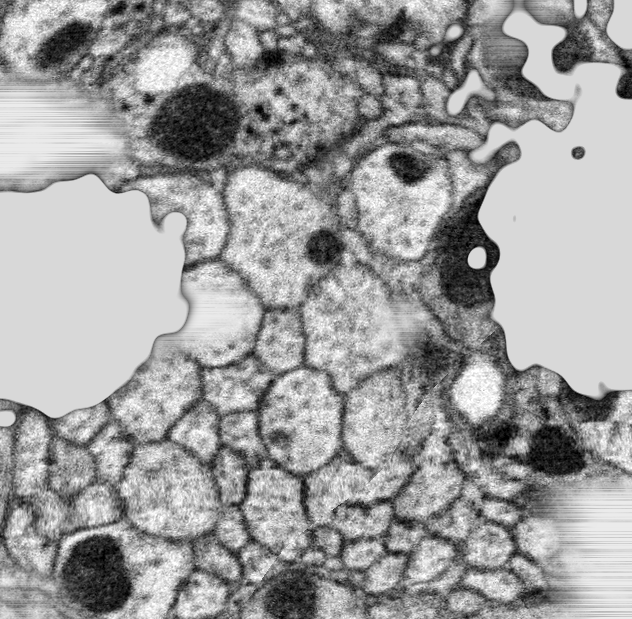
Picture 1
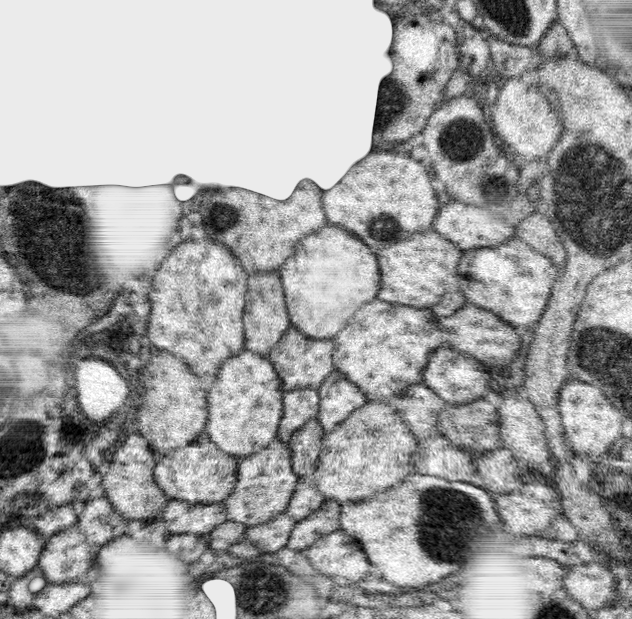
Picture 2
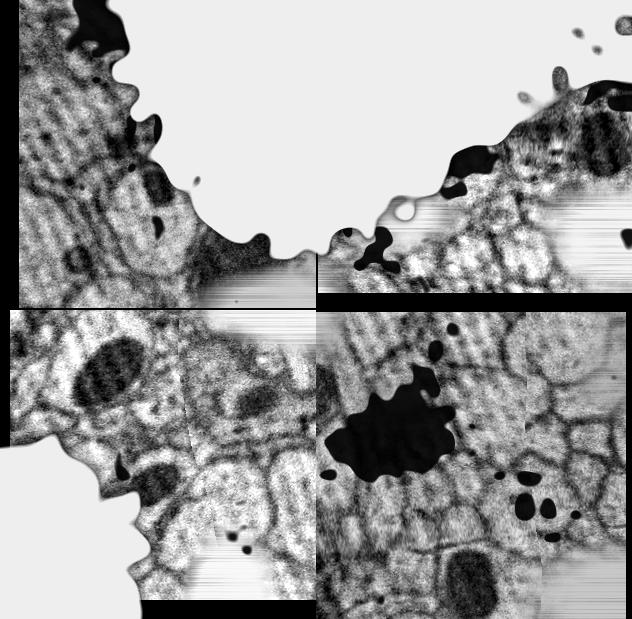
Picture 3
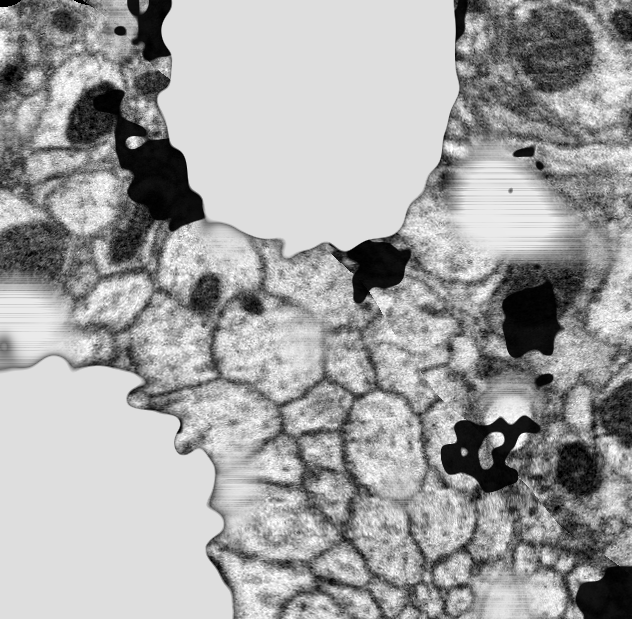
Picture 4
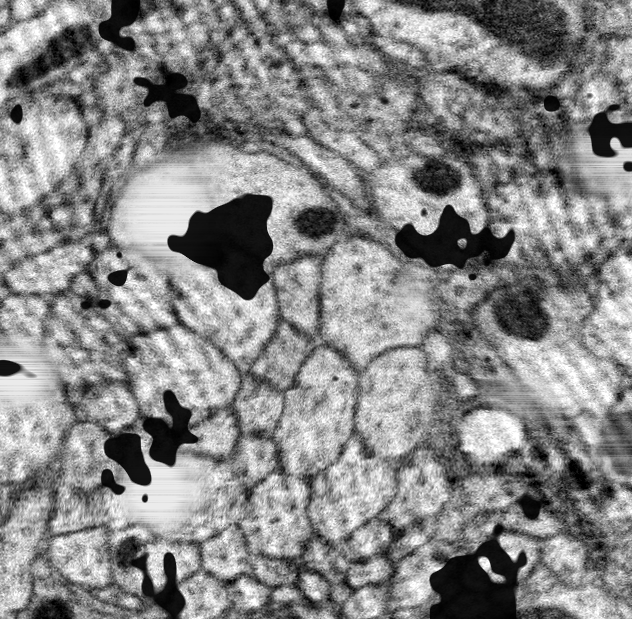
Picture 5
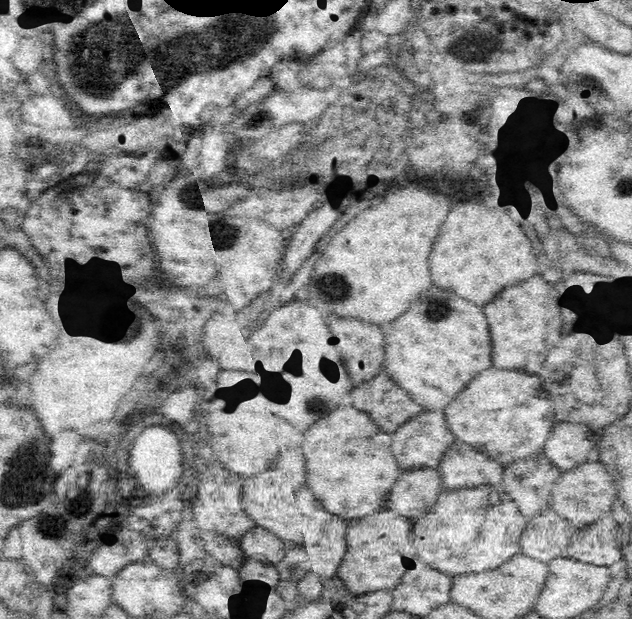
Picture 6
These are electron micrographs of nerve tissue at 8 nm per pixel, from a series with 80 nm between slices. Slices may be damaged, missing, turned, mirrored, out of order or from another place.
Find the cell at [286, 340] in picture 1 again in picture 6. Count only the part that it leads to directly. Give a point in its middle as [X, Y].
[360, 343]

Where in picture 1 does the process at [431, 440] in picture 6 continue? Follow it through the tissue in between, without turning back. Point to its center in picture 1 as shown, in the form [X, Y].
[239, 431]

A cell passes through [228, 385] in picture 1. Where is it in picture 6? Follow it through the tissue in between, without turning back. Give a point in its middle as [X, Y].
[380, 398]

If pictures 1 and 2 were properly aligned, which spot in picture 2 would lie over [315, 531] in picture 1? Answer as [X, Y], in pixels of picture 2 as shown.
[241, 526]

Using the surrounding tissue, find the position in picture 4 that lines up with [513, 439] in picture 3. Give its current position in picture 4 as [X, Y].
[239, 443]

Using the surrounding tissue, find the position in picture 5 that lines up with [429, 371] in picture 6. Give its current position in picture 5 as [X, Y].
[240, 321]

